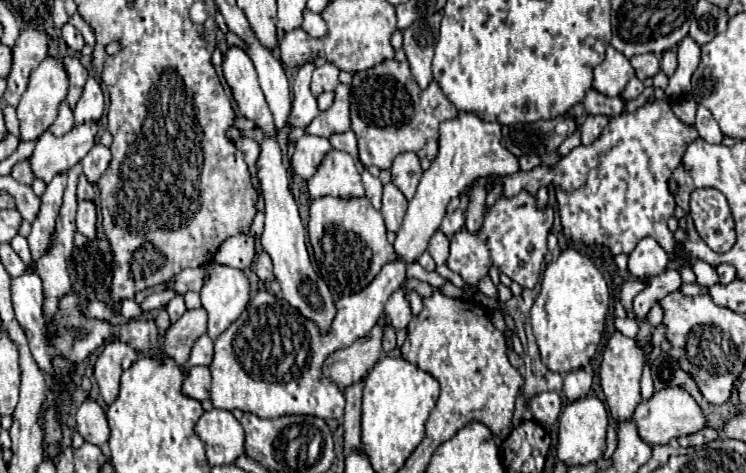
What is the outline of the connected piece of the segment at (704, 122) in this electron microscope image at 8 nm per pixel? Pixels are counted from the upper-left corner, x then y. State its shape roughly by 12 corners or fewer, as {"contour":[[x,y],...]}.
{"contour":[[698,104],[696,128],[708,144],[720,144],[722,132],[710,110]]}

